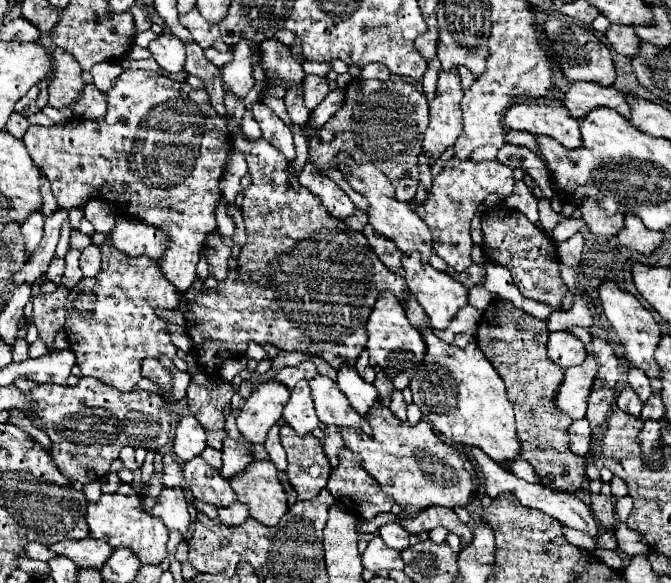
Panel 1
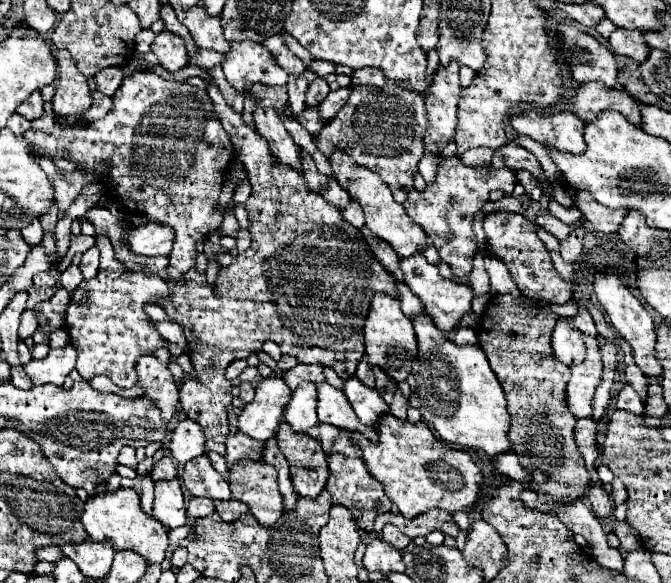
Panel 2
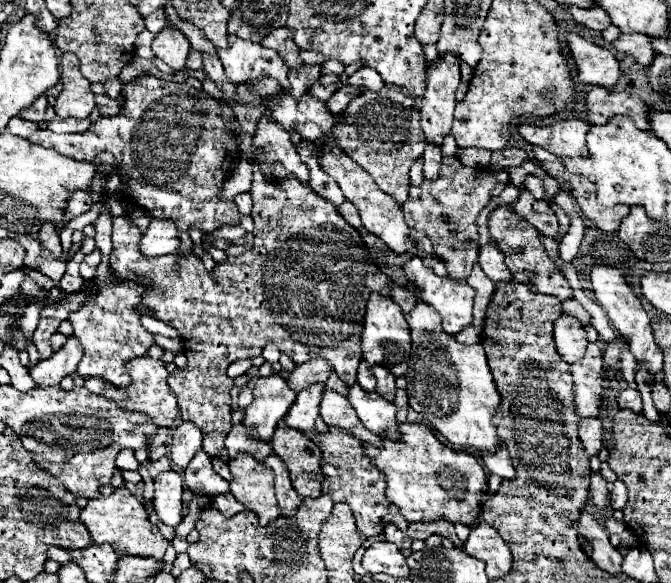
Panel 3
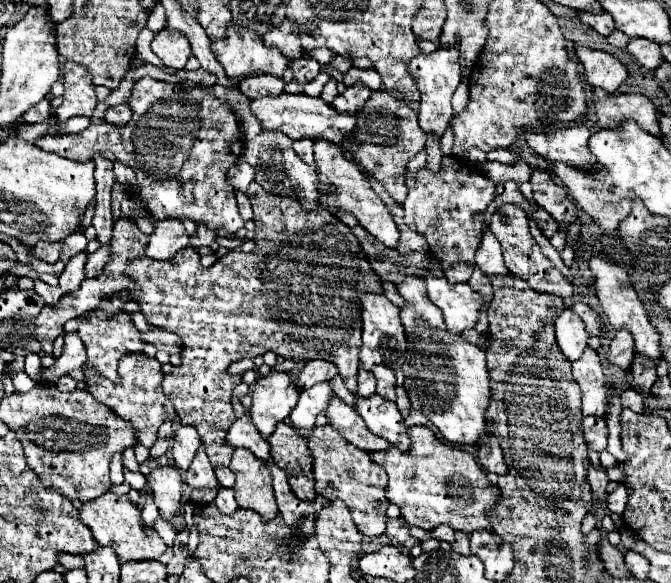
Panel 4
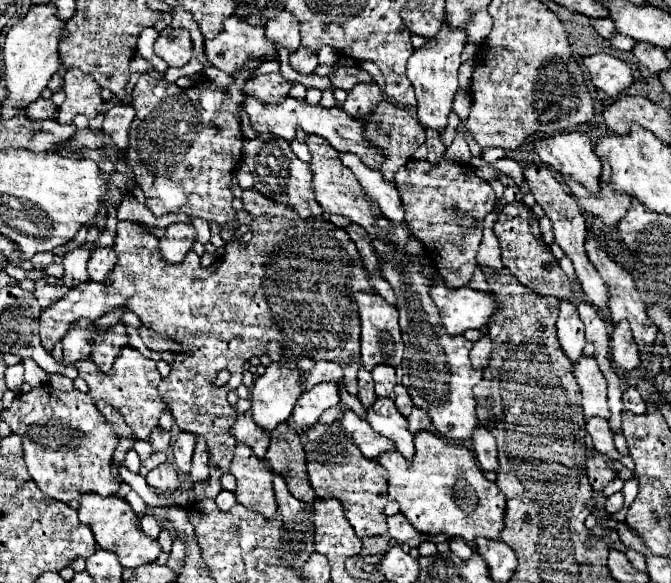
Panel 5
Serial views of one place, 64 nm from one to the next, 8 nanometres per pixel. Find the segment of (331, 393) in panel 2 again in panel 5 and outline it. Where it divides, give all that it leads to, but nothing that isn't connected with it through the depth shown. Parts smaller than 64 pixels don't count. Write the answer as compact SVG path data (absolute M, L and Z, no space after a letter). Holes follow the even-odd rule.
M350 408L342 412L342 416L338 418L338 424L348 434L352 434L354 442L358 444L358 448L364 452L366 458L376 458L380 452L394 450L392 440L388 440L386 436L380 436L378 432L372 432L372 428L368 428L368 422L356 416Z

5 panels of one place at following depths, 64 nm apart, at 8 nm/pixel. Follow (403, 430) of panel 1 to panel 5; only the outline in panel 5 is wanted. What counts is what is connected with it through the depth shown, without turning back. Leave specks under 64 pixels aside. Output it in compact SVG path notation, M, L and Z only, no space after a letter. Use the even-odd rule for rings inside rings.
M428 430L414 434L414 446L416 452L412 460L396 450L380 454L378 462L390 472L388 500L400 504L400 512L418 532L448 532L450 538L462 536L468 544L478 536L498 540L500 528L504 528L506 498L500 488L484 476L474 454L466 446L442 442Z

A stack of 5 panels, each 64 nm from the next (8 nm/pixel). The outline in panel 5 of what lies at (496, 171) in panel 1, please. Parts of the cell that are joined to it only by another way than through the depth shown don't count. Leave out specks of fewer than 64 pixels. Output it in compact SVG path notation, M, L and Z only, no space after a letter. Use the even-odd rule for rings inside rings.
M440 158L434 166L428 160L410 160L406 162L398 174L398 188L402 206L406 210L406 224L412 234L422 240L426 252L430 254L434 266L444 278L448 288L466 286L472 278L476 264L478 244L482 240L482 222L484 216L492 212L496 204L496 194L492 186L476 176L470 170L454 170L448 168L470 168L468 164L452 164L446 158Z

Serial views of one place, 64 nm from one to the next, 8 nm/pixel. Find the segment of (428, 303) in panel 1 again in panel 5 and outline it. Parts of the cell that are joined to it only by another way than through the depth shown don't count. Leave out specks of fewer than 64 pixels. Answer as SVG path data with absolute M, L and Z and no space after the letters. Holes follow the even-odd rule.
M434 280L430 298L440 310L440 322L450 336L464 334L468 328L480 328L488 324L496 302L486 292L472 290L470 286L448 288L444 280Z

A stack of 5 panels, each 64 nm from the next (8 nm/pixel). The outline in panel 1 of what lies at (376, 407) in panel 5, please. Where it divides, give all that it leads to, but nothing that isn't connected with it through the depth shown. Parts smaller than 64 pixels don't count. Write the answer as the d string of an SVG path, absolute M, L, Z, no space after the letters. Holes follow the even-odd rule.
M342 364L338 370L336 382L338 382L338 388L350 400L350 404L354 406L354 410L362 416L366 416L368 410L372 408L372 404L378 400L374 384L368 384L366 380L362 380L362 376L356 372L354 366Z

